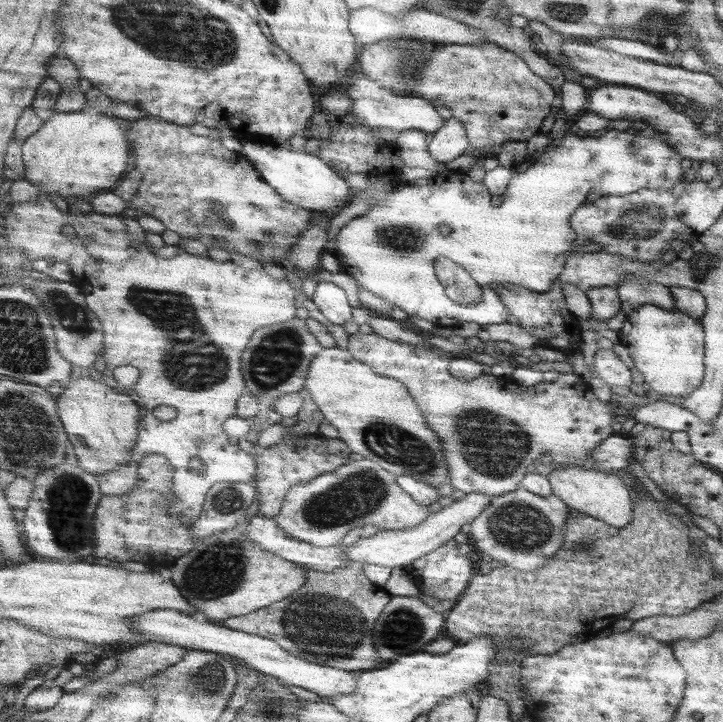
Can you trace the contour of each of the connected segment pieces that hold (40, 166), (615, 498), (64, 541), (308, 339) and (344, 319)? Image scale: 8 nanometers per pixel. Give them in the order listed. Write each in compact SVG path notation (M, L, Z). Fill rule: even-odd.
M85 106L79 112L55 112L55 116L25 142L23 152L27 180L37 184L43 194L57 192L67 202L91 200L93 194L111 190L129 170L129 160L133 160L127 132L115 118L105 116L95 106Z
M565 468L555 470L549 476L549 482L553 486L553 494L559 496L563 502L569 504L569 508L581 510L583 514L591 514L593 518L601 518L603 522L609 522L609 526L617 526L619 530L625 530L633 522L633 490L621 476L615 472L599 472L599 470L585 470L585 468Z
M79 464L55 466L35 480L35 494L25 510L23 540L25 546L49 562L83 562L95 554L95 516L103 500L101 480L85 472Z
M295 318L287 324L275 324L261 328L253 334L249 350L245 350L245 382L247 392L253 394L265 412L277 412L277 402L285 394L301 394L305 390L305 380L309 378L309 368L323 346L317 342L317 336L309 330L307 320Z
M321 282L317 286L313 294L313 302L331 324L345 326L347 322L353 320L353 308L347 300L345 290L331 282Z

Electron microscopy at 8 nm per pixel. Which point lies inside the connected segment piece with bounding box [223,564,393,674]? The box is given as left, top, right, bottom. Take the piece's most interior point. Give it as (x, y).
(330, 620)

